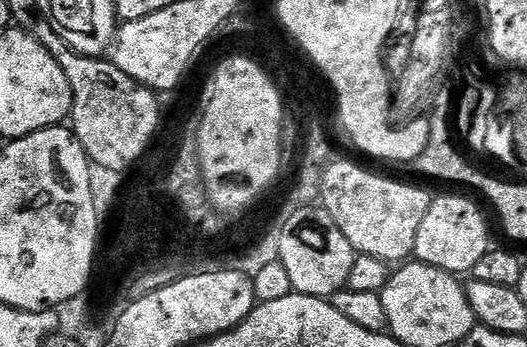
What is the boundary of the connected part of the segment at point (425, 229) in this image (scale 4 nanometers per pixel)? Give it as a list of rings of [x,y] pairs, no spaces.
[[[442,195],[439,199],[438,196],[431,198],[428,213],[424,213],[420,229],[416,229],[413,258],[424,265],[462,277],[465,271],[466,274],[473,272],[476,261],[480,261],[491,247],[490,227],[481,209],[462,195]]]

